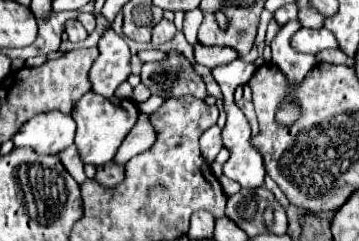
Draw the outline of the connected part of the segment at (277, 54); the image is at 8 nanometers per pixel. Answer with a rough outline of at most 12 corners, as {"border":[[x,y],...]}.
{"border":[[300,22],[286,24],[272,40],[272,64],[298,88],[316,65],[314,55],[294,50]]}

